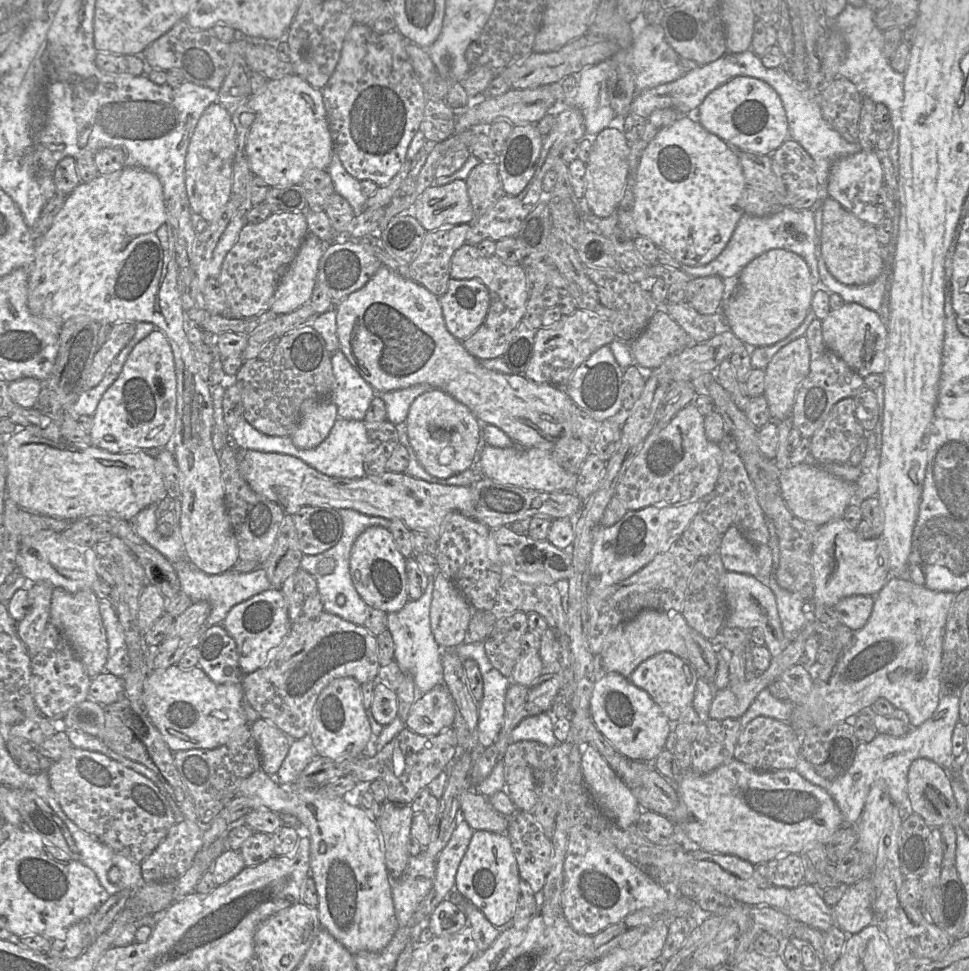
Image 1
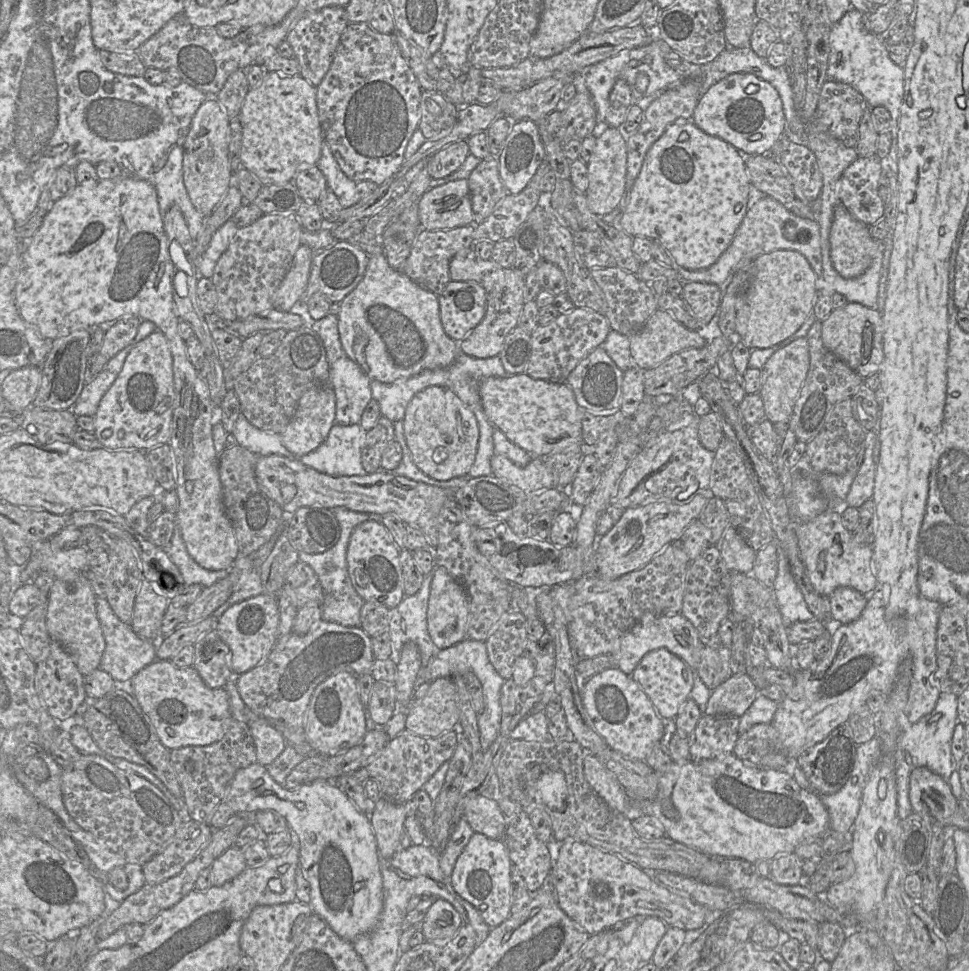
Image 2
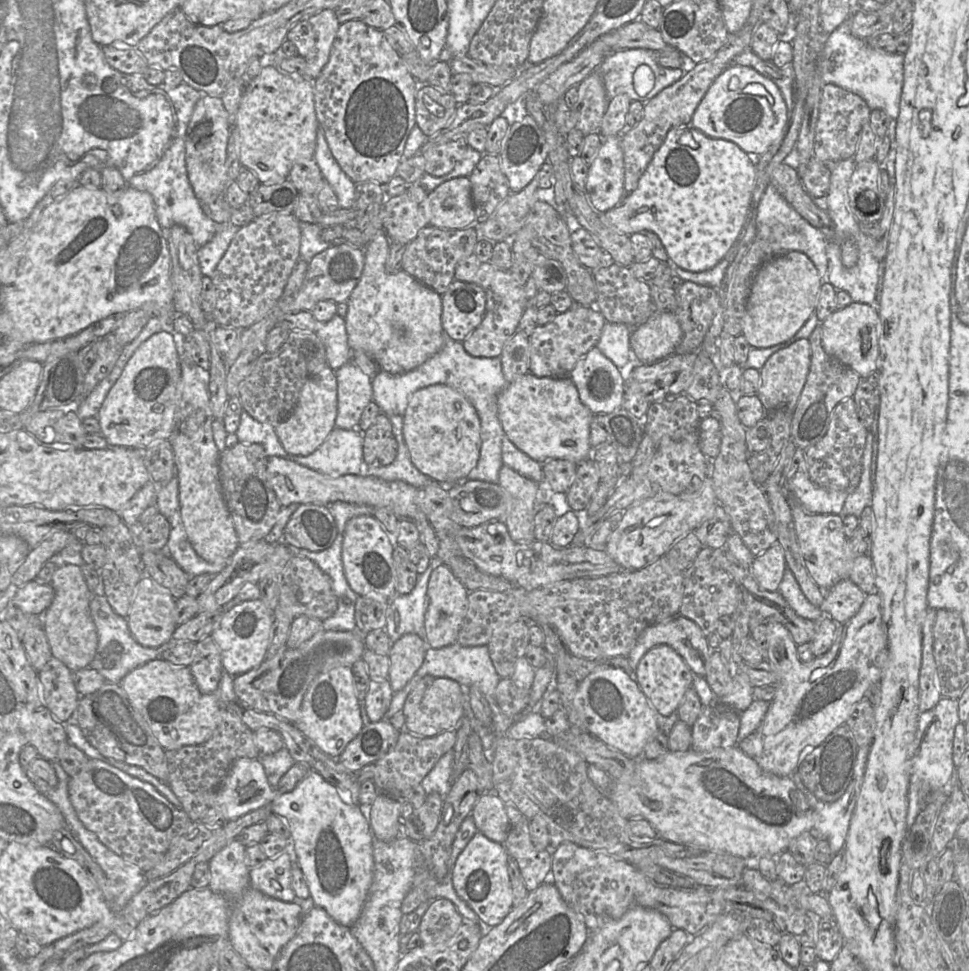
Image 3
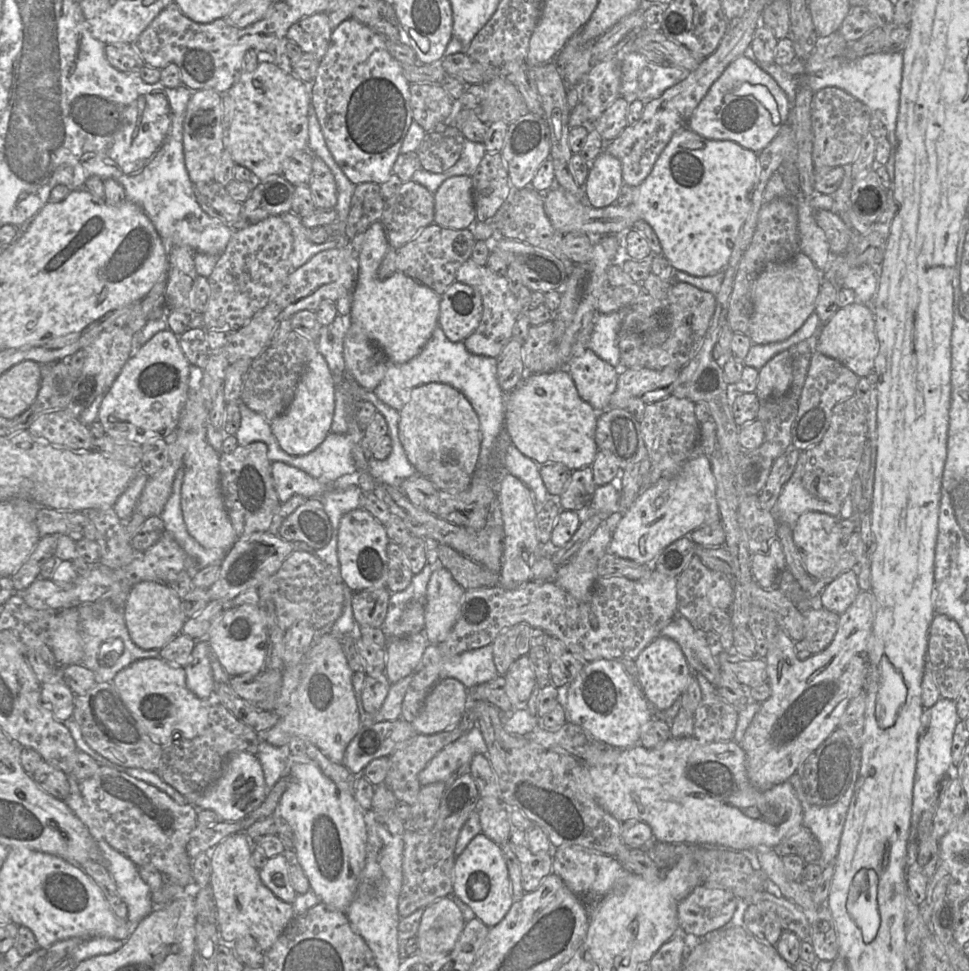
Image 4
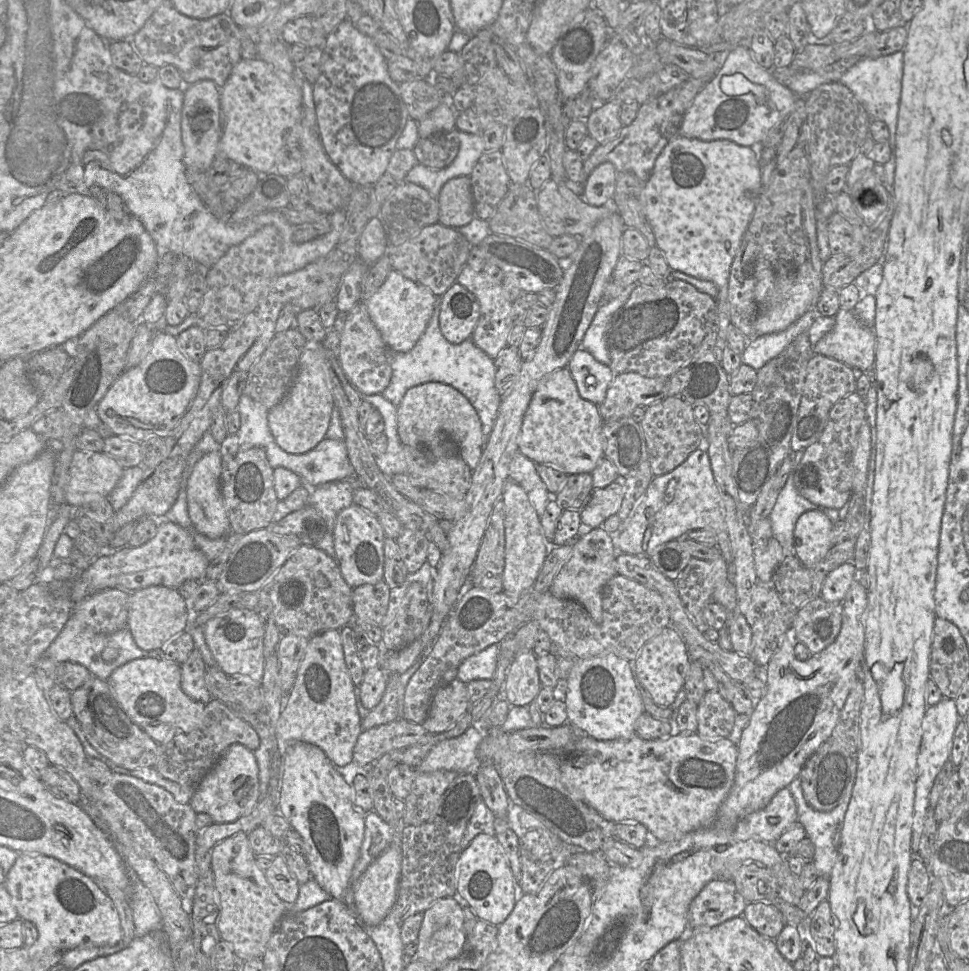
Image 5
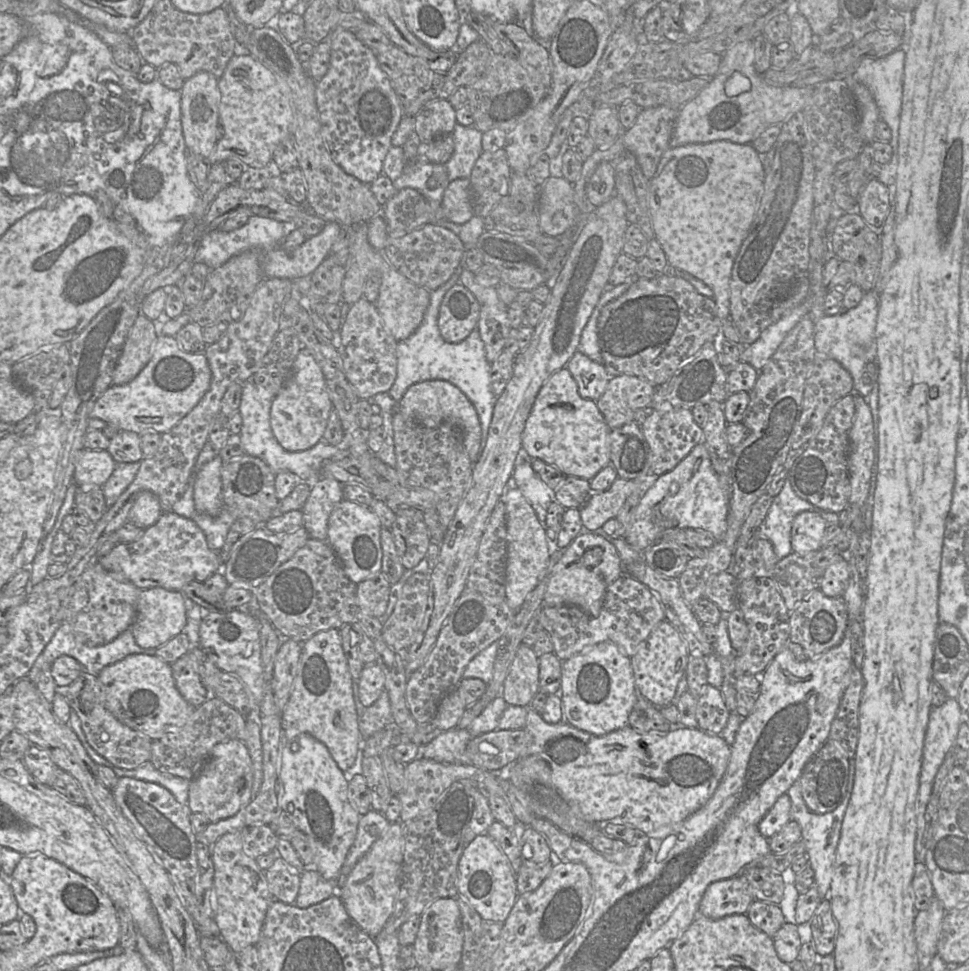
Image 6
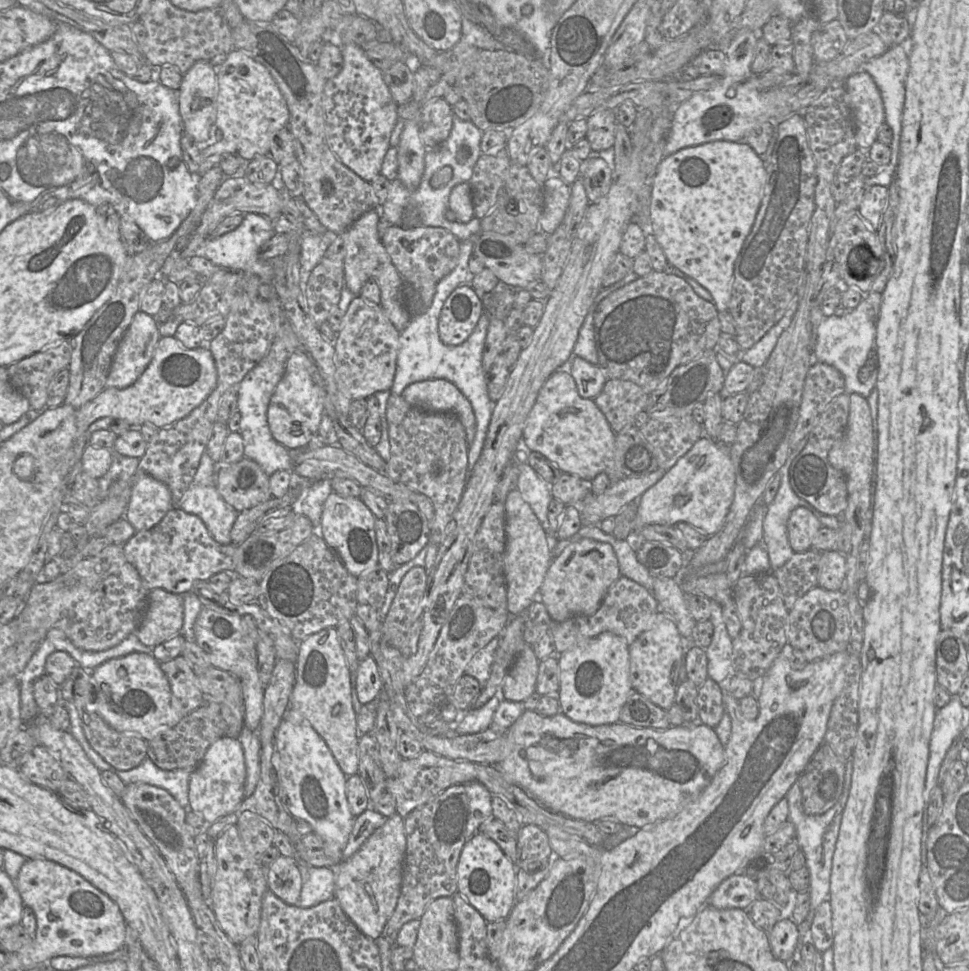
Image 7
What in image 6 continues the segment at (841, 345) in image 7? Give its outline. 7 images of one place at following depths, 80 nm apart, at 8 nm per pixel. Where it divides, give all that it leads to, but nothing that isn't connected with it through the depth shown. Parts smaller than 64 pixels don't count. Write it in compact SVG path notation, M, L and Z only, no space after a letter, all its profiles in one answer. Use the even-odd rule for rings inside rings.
M864 292L860 302L849 310L825 315L814 324L814 346L818 355L827 356L839 362L852 376L854 393L866 398L870 407L875 440L878 435L878 385L862 382L862 373L866 363L876 360L875 327L879 306L877 292Z

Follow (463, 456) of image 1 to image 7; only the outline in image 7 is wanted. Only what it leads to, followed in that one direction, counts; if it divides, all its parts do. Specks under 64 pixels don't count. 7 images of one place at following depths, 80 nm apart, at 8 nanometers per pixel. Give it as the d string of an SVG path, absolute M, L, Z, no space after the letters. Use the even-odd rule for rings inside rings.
M445 379L415 382L407 386L401 395L414 407L454 414L465 429L468 447L473 442L476 420L472 406L452 382Z

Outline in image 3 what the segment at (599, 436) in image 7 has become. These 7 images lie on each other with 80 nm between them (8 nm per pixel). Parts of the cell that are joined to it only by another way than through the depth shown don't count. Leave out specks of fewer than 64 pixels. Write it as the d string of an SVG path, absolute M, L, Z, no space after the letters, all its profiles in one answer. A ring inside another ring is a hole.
M527 373L508 383L497 400L498 418L506 437L540 464L552 459L576 463L591 458L591 411L581 402L570 377L536 377Z

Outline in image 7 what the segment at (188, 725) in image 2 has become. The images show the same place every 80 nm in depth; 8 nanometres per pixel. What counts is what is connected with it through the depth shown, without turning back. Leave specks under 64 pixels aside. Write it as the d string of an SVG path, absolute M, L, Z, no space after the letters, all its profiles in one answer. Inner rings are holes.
M131 653L110 659L93 669L91 674L92 702L87 709L99 714L114 730L137 733L149 741L174 727L185 716L172 705L172 693L160 662L146 653Z

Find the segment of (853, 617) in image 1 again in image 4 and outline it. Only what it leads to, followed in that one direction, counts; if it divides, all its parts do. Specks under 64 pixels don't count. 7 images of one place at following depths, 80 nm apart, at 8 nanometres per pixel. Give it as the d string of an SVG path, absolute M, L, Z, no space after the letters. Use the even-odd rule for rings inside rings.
M849 570L840 574L824 588L820 594L820 605L841 615L854 602L860 591L857 570Z

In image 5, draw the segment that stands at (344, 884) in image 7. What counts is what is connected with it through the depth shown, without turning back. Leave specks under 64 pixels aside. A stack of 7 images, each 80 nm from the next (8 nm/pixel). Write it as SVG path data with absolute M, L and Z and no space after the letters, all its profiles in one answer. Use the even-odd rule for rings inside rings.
M401 838L391 843L363 872L354 884L354 910L359 921L368 926L379 925L394 907L400 882L402 863Z

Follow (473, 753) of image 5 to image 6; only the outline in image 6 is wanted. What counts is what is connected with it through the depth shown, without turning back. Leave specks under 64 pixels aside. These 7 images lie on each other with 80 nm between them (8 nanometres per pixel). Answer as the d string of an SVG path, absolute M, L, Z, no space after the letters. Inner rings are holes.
M458 727L443 731L425 746L420 747L421 757L441 763L462 763L471 765L465 755L468 742L472 735L467 729Z

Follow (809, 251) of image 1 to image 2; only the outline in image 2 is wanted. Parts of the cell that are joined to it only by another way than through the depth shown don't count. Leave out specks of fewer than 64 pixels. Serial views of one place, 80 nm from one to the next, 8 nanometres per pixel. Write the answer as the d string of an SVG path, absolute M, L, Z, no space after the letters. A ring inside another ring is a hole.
M764 195L750 207L740 224L731 244L715 264L707 269L689 270L680 266L670 266L678 271L684 282L703 282L722 286L739 268L751 267L754 260L763 254L776 250L793 250L801 253L810 263L818 278L818 289L826 286L823 282L823 266L818 217L821 209L820 196L811 203L816 220L801 218L786 209L774 198Z

